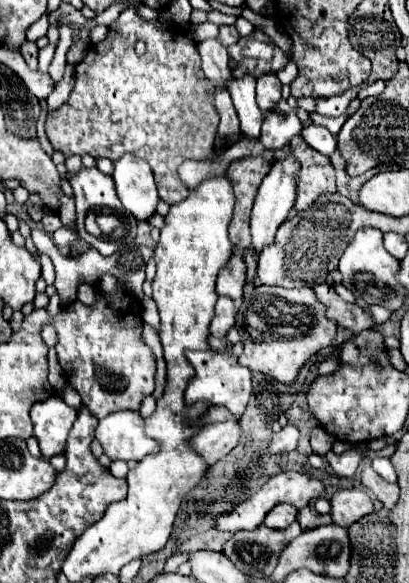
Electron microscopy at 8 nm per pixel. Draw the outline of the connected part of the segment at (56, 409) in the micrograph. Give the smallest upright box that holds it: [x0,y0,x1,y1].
[31,396,77,458]

